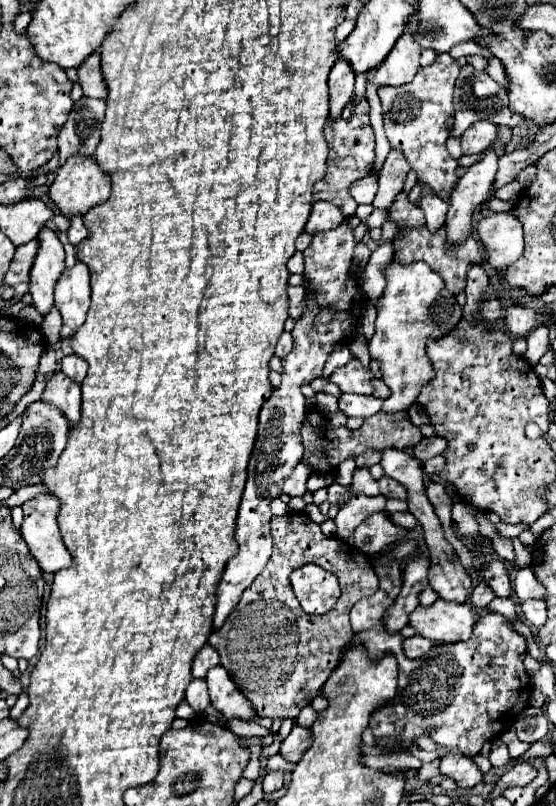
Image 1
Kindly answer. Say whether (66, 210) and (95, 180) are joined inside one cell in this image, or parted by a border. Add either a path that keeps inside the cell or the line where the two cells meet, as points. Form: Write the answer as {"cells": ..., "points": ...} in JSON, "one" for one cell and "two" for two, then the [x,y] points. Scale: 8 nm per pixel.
{"cells":"one","points":[[88,201]]}

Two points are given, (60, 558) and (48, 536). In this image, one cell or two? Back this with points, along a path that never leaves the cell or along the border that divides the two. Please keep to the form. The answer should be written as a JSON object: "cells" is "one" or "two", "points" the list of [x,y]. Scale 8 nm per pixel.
{"cells":"one","points":[[57,547]]}

